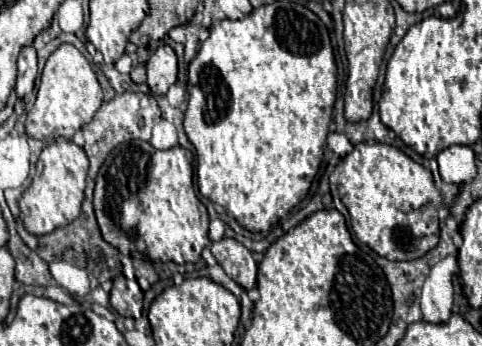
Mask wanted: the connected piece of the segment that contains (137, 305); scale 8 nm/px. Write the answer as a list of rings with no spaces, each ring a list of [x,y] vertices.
[[[119,274],[113,280],[113,288],[109,292],[111,306],[123,317],[139,318],[143,314],[144,293],[137,280],[128,280]]]

